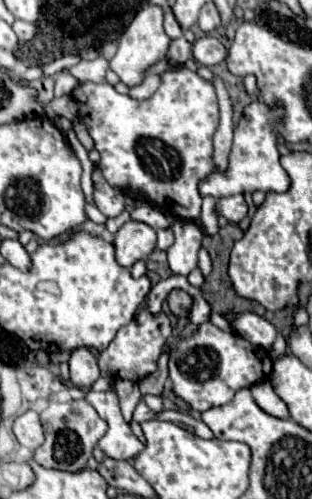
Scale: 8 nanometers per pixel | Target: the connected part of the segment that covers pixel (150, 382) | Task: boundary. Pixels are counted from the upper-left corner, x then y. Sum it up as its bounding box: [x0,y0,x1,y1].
[140,353,168,395]

